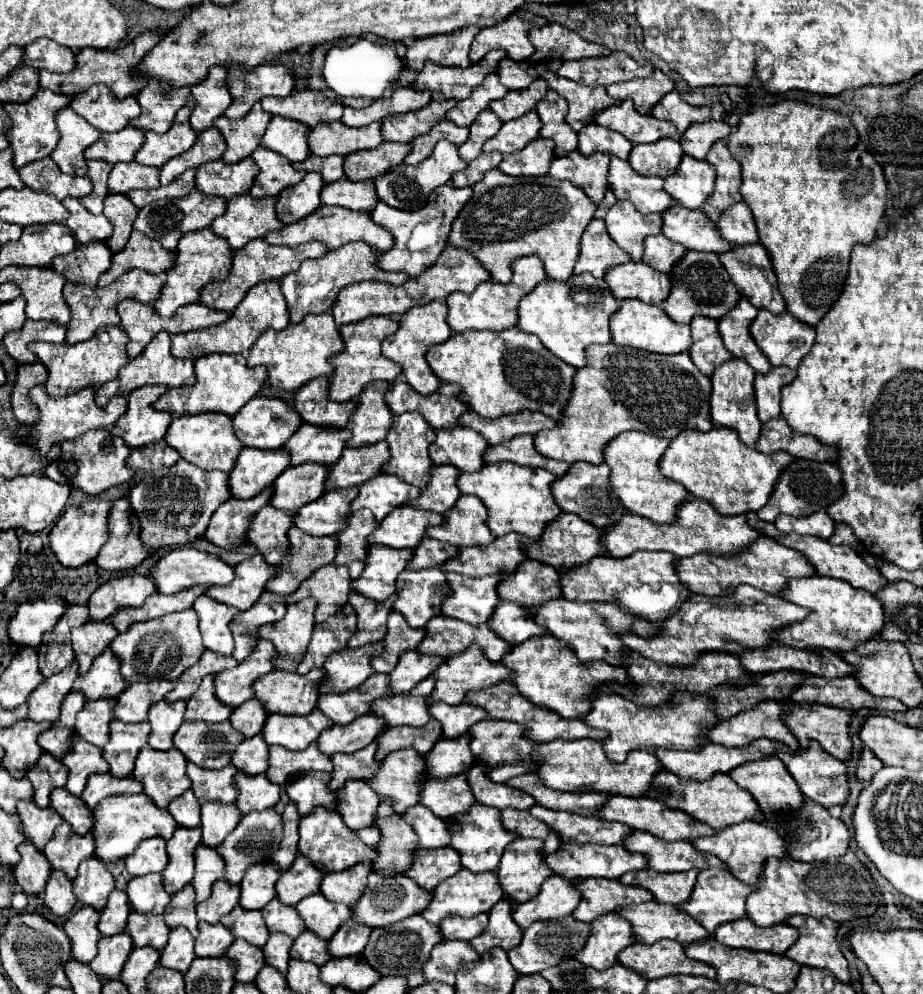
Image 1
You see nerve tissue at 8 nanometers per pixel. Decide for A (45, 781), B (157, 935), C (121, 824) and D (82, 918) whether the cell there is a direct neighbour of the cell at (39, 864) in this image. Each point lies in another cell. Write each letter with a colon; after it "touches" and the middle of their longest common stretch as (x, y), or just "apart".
A: apart
B: apart
C: apart
D: apart

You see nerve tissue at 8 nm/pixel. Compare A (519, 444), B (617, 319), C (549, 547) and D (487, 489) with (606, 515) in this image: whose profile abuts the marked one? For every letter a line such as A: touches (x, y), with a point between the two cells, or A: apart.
A: touches (565, 473)
B: apart
C: touches (584, 519)
D: touches (554, 496)

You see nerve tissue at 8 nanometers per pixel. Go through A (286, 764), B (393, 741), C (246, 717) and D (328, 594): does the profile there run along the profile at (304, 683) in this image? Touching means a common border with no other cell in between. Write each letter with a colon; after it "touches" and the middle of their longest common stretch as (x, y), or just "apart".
A: apart
B: apart
C: touches (263, 703)
D: apart

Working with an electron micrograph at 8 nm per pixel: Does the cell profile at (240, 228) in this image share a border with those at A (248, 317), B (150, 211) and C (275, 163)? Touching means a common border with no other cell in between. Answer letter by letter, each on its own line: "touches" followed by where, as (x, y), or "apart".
A: apart
B: touches (220, 215)
C: touches (260, 197)

